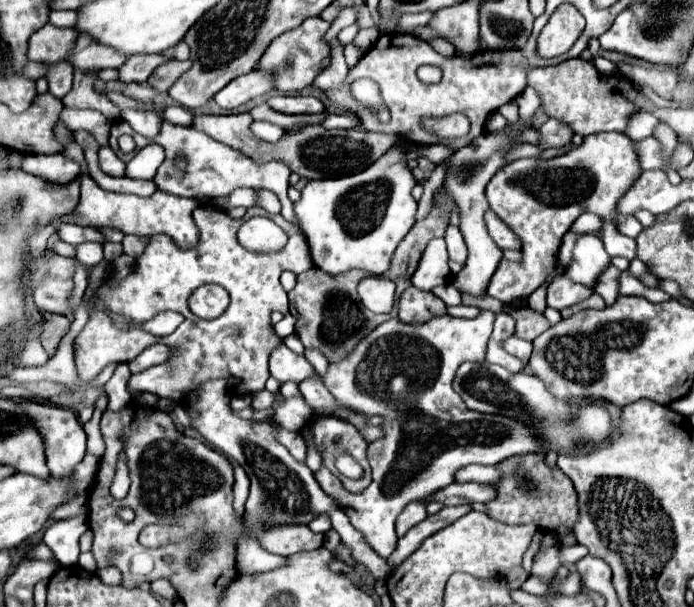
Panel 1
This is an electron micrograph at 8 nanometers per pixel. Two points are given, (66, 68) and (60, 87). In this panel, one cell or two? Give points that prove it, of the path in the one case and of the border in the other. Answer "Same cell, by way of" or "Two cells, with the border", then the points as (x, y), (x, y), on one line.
Same cell, by way of (67, 81)

